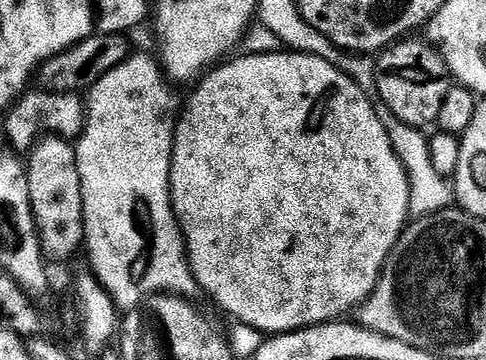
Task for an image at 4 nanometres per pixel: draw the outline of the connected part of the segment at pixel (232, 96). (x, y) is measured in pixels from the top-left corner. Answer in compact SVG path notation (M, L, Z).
M280 49L276 55L243 55L240 59L236 57L228 58L226 61L214 66L206 72L194 84L195 92L187 99L187 104L183 107L183 112L178 112L177 122L173 127L173 153L171 154L171 204L175 210L175 215L179 219L179 228L183 230L183 241L187 244L187 261L191 264L191 271L195 275L195 281L200 292L204 291L221 310L227 315L232 315L235 319L240 319L247 327L256 327L259 331L271 331L272 336L284 333L298 333L306 327L317 327L321 323L339 321L344 318L346 311L354 312L360 303L363 303L373 293L373 289L379 280L379 274L383 272L385 261L393 249L393 245L401 237L404 227L409 222L409 201L411 200L411 190L405 169L393 153L393 145L389 145L389 133L385 133L385 125L381 125L379 112L372 96L367 95L360 89L353 80L345 73L341 73L329 61L321 61L321 57L312 55L299 55L296 51Z

